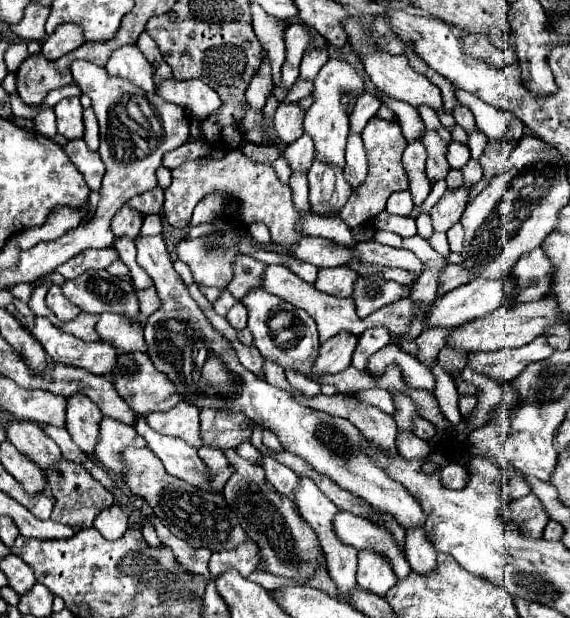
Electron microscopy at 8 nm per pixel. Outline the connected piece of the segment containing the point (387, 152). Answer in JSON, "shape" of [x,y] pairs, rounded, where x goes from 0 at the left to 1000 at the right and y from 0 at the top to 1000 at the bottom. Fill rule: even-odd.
{"shape":[[[653,189],[635,212],[635,225],[639,225],[642,248],[646,248],[646,286],[628,306],[618,309],[607,332],[593,341],[593,351],[614,371],[639,367],[639,364],[653,361],[663,351],[663,345],[670,345],[677,338],[677,325],[688,312],[716,306],[716,283],[705,267],[705,248],[712,241],[712,225],[709,225],[698,199]]]}

